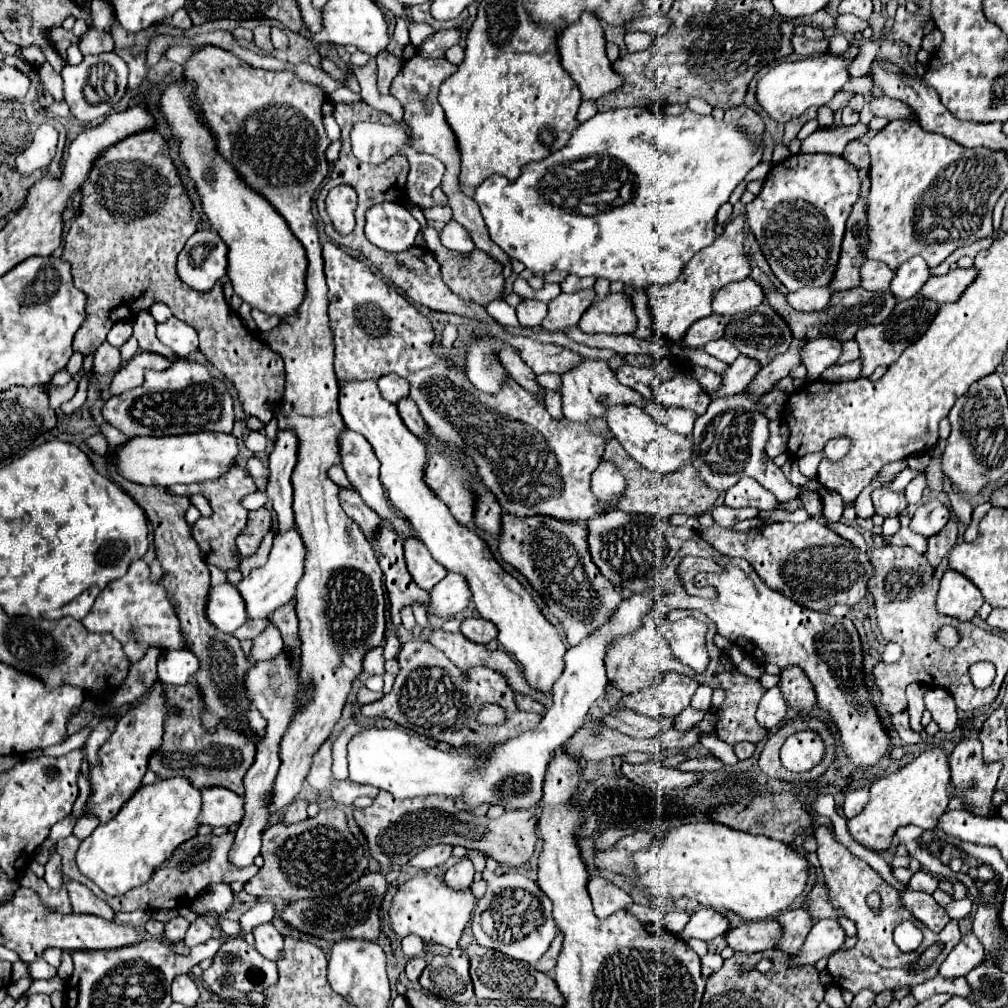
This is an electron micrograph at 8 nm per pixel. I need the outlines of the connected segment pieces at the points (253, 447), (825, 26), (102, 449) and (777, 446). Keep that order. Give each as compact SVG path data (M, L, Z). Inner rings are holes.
M250 431L248 437L246 437L246 447L252 451L252 453L260 453L266 449L266 443L268 439L264 437L264 433L258 433L258 431Z
M818 11L816 15L810 17L810 23L816 23L822 31L828 31L828 29L834 29L836 19L830 13L826 13L826 11Z
M94 435L88 439L86 439L87 446L96 454L100 456L104 456L108 451L108 443L104 436Z
M782 419L770 421L770 441L768 441L768 455L774 459L776 455L784 453L788 445L788 425Z

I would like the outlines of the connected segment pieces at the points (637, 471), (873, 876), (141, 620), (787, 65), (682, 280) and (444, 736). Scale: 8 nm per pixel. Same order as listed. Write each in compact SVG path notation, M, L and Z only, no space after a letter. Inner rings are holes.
M614 439L606 445L604 457L606 461L614 463L618 467L618 471L624 475L626 479L626 489L622 493L622 499L618 501L616 509L624 511L624 513L632 513L632 515L658 515L660 519L670 517L672 513L686 513L686 515L700 515L706 513L710 507L714 507L716 499L720 497L718 491L708 489L694 473L694 467L690 463L686 463L684 467L680 467L680 471L672 473L672 475L652 475L650 471L644 471L644 467L640 467L622 447L620 443Z
M816 825L814 827L814 839L818 841L818 849L816 849L816 855L818 855L818 861L824 869L824 879L826 879L826 885L830 889L830 895L832 895L832 905L838 909L838 913L850 917L856 927L858 927L858 941L852 949L842 949L842 951L836 951L830 959L828 959L828 973L832 975L832 981L846 989L846 991L852 991L852 993L858 993L860 989L872 989L874 993L880 993L884 989L898 989L900 985L916 985L916 983L924 983L926 979L932 979L938 975L938 969L942 965L942 961L946 959L948 951L962 939L962 933L960 933L960 927L958 923L954 923L954 931L950 929L944 929L940 931L940 935L932 933L928 927L924 927L918 919L914 919L910 915L910 911L900 903L900 897L898 897L898 891L888 885L868 863L864 863L862 859L858 859L856 855L852 855L842 843L836 841L834 837L834 831L826 825ZM870 893L878 893L882 897L882 905L880 905L880 911L874 911L868 907L866 903L866 897ZM902 921L912 921L922 933L924 933L924 941L920 945L920 949L916 949L914 953L908 953L904 957L902 951L894 945L892 941L892 931L896 929L896 925L900 925ZM932 943L944 943L944 949L942 949L942 955L922 973L922 975L908 975L908 973L898 973L902 965L910 967L910 963L916 961L916 957L920 957L920 953L930 947Z
M142 559L136 561L136 563L132 563L130 569L128 569L128 573L124 577L116 579L114 583L110 583L96 597L96 603L92 605L92 611L82 619L84 627L88 631L92 631L92 633L112 633L122 643L124 653L128 655L130 663L140 661L150 645L158 645L160 649L182 649L184 647L184 639L178 633L178 619L176 619L176 613L172 609L172 603L168 601L164 587L160 583L150 583L148 575L150 575L150 569L148 569L148 565Z
M834 53L814 55L798 61L784 61L774 65L760 81L758 81L758 101L760 105L780 123L786 123L798 115L802 115L808 107L826 105L850 79L848 67L852 65L852 57L842 57Z
M738 215L736 219L732 219L726 227L724 233L704 251L700 251L700 255L696 255L686 269L682 271L682 275L670 283L670 285L652 285L648 287L648 307L652 313L652 321L654 321L654 331L658 335L664 335L672 341L678 341L684 337L686 329L702 319L708 317L712 313L712 299L714 295L728 283L732 281L742 281L752 273L750 267L750 257L744 251L744 223L746 223L746 215Z
M408 641L402 645L398 653L400 673L394 681L394 689L384 695L380 701L368 703L360 707L364 717L386 717L404 729L418 731L434 741L446 741L452 747L460 747L464 741L486 747L490 743L498 743L510 737L516 737L532 727L538 727L542 715L532 711L520 711L512 699L512 689L508 687L504 675L500 671L492 671L490 667L474 667L468 671L468 681L460 679L460 669L436 647L428 641ZM484 703L498 703L506 709L506 723L498 727L480 725L476 715Z

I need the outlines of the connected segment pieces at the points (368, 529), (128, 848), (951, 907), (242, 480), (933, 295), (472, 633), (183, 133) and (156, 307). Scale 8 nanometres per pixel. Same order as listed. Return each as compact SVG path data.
M338 487L340 489L340 503L346 511L348 517L352 517L364 531L366 537L372 537L376 527L380 525L380 517L376 515L376 511L372 511L362 499L360 493L354 489L346 489L346 487Z
M158 779L154 785L138 787L116 819L98 825L92 835L82 841L76 853L78 869L108 895L122 895L146 883L154 869L160 867L182 841L198 833L200 823L196 823L196 819L200 807L200 789L192 787L188 779Z
M964 897L964 899L960 899L960 901L950 901L948 905L946 905L946 913L948 913L948 917L950 919L956 919L956 921L960 921L960 919L966 919L968 915L970 915L970 911L972 911L972 901L968 899L968 897Z
M234 467L230 469L220 481L204 481L204 483L192 483L188 485L186 489L180 489L178 485L174 485L176 493L180 491L186 491L184 495L194 495L194 493L200 493L204 495L210 505L212 505L212 515L206 517L206 519L198 519L194 525L192 525L192 537L196 539L198 547L200 547L200 553L202 557L208 561L208 563L214 563L220 571L228 571L228 569L234 569L238 571L238 565L240 565L240 551L236 547L236 537L240 535L240 531L244 531L246 527L246 515L248 511L242 507L242 499L250 493L256 491L256 485L254 485L254 479L250 477L250 473L242 467Z
M970 267L970 269L950 269L942 277L928 279L928 283L920 289L920 297L932 299L940 305L952 303L974 281L974 277L976 277L974 267Z
M466 617L464 619L464 637L470 639L472 643L490 643L492 639L496 639L496 625L484 617Z
M178 77L164 91L160 107L172 125L174 137L180 139L180 159L196 181L202 209L228 245L228 277L234 291L242 301L266 315L276 315L280 319L294 317L306 295L306 249L292 235L280 213L262 199L262 195L252 191L236 175L234 167L216 153L212 133L200 123L186 99L190 91L192 87L184 85Z
M154 303L154 305L150 307L150 313L152 313L152 317L156 319L156 323L162 323L162 321L166 321L168 317L172 317L172 311L168 311L168 305L166 305L166 303Z

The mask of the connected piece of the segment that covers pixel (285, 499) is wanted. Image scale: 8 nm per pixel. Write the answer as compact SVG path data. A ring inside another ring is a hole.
M290 429L276 433L276 443L270 453L268 465L268 485L266 495L278 513L278 531L288 531L294 527L294 513L292 513L292 471L296 467L296 451L298 439L296 431Z

